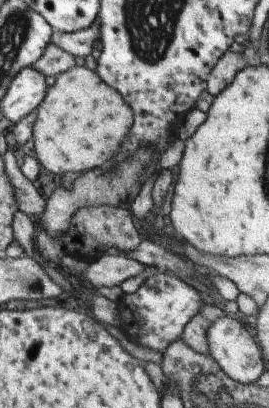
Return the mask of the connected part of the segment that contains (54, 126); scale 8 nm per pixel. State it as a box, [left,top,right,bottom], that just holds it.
[28,66,132,176]

